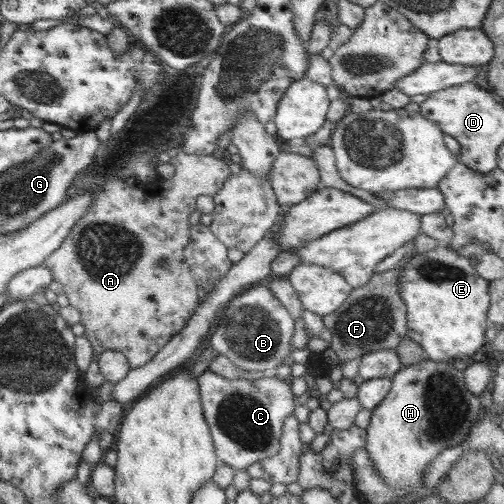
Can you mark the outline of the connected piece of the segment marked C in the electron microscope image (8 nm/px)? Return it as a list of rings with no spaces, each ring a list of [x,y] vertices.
[[[210,370],[204,371],[198,380],[198,392],[202,400],[202,414],[210,429],[216,457],[223,464],[235,470],[246,469],[254,462],[274,456],[281,448],[280,437],[282,436],[284,421],[290,414],[294,414],[294,394],[292,394],[292,378],[282,380],[274,375],[260,379],[226,379]]]

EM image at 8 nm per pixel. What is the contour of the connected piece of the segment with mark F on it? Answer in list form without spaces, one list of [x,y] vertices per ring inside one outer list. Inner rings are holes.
[[[402,267],[374,273],[362,287],[353,289],[350,296],[332,313],[322,317],[332,335],[332,350],[342,363],[360,359],[368,352],[388,348],[395,350],[407,336],[407,310],[398,292],[398,275]]]

